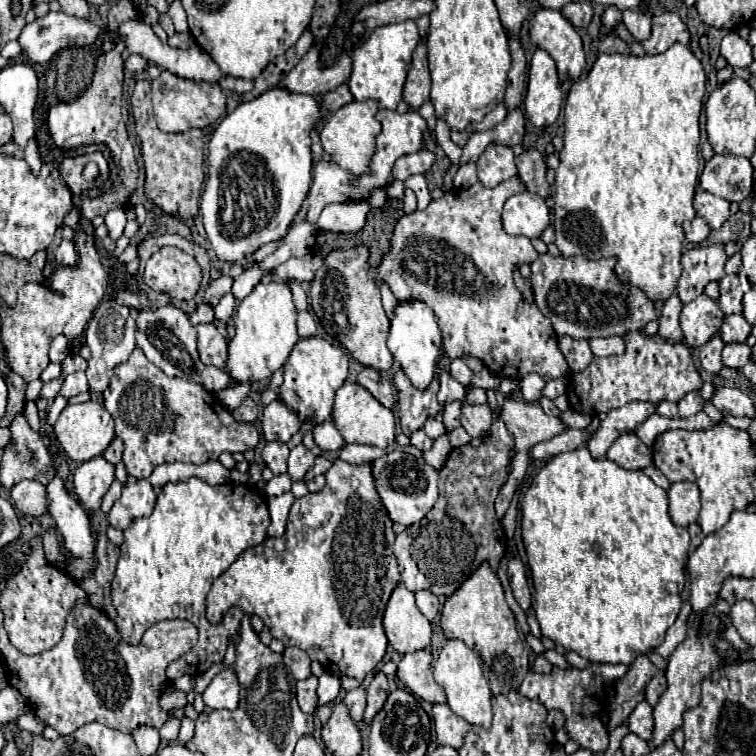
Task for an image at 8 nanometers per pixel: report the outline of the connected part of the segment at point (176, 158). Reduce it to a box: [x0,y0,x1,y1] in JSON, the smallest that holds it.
[133,80,205,220]

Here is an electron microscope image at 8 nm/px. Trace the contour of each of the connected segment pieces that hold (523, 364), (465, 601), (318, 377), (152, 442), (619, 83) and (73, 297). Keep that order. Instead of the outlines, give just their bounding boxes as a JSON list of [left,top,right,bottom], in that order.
[[377,176,567,380],[441,562,529,694],[261,336,349,424],[103,348,259,478],[555,42,705,302],[3,232,107,382]]

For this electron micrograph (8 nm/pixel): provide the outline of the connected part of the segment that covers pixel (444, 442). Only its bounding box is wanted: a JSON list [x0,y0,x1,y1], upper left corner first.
[422,434,452,471]

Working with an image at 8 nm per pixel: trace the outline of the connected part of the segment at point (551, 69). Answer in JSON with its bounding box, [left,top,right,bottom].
[525,48,563,126]

